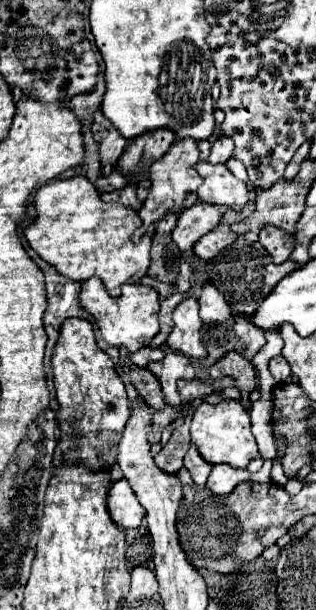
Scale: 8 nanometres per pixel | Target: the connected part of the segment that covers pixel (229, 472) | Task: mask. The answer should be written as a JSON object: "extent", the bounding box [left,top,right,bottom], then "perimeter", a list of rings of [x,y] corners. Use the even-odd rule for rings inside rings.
{"extent":[207,460,272,496],"perimeter":[[[272,460],[265,461],[262,468],[256,473],[249,472],[249,470],[239,470],[239,468],[227,466],[227,464],[215,464],[209,474],[207,488],[219,496],[227,496],[241,482],[271,482]]]}

